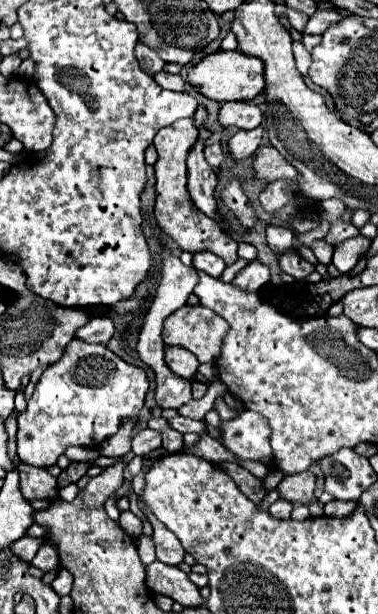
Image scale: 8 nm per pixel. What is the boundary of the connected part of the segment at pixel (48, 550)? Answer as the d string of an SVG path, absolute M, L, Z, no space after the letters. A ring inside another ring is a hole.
M45 543L45 545L43 545L43 551L39 549L31 563L33 563L35 567L43 567L43 571L47 573L47 571L51 571L51 569L57 567L57 561L59 561L59 559L57 559L57 549L55 549L51 543Z

